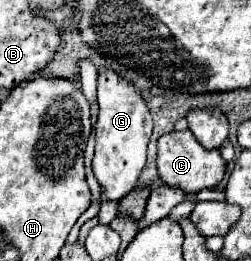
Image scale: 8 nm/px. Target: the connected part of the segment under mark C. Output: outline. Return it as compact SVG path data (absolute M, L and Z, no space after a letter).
M172 131L166 133L158 139L158 159L156 159L156 167L158 167L158 177L170 185L170 187L178 187L184 193L194 193L200 189L212 189L216 187L222 179L224 179L224 171L226 171L226 163L220 157L218 149L204 149L198 139L194 137L192 131Z

